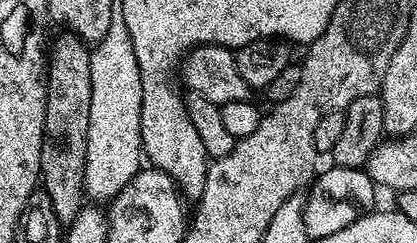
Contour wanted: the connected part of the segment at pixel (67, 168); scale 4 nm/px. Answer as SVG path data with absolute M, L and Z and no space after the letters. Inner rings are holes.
M69 31L62 32L48 53L46 76L45 133L41 141L42 191L52 202L57 221L68 227L86 201L83 183L86 170L89 108L92 103L89 46Z

